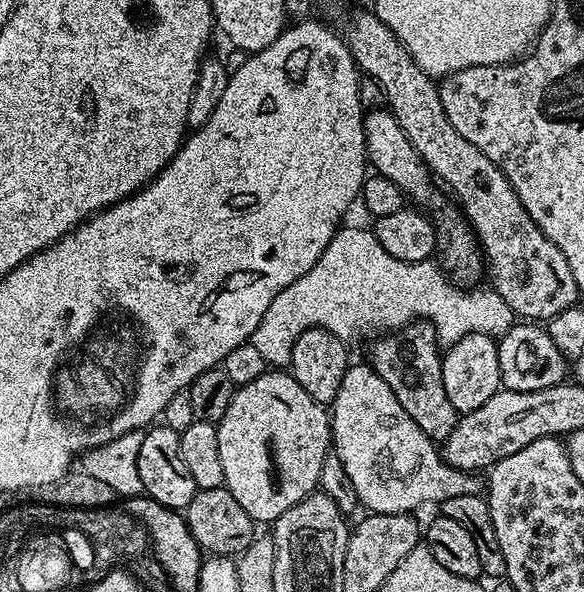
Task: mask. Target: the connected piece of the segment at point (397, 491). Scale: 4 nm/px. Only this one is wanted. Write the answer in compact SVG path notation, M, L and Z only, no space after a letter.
M353 363L342 378L342 386L338 386L338 394L330 405L332 422L332 442L338 458L342 458L342 466L346 466L346 475L354 486L354 494L358 494L361 505L369 513L398 514L399 512L415 513L415 508L423 504L439 506L446 498L458 498L458 494L481 495L486 488L483 475L463 472L444 463L444 457L437 441L431 440L402 410L402 402L394 398L394 390L382 382L382 378L373 370L371 363Z

